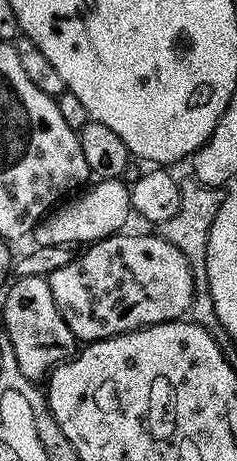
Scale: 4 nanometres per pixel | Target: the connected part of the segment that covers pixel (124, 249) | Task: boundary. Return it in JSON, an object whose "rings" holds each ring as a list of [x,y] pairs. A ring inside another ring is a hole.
{"rings":[[[121,232],[115,238],[89,245],[81,258],[58,267],[48,278],[58,312],[62,312],[66,324],[70,324],[70,332],[74,332],[77,343],[105,342],[150,326],[166,326],[170,322],[181,321],[191,311],[196,277],[192,275],[184,251],[174,248],[174,244],[155,233],[128,233]]]}

